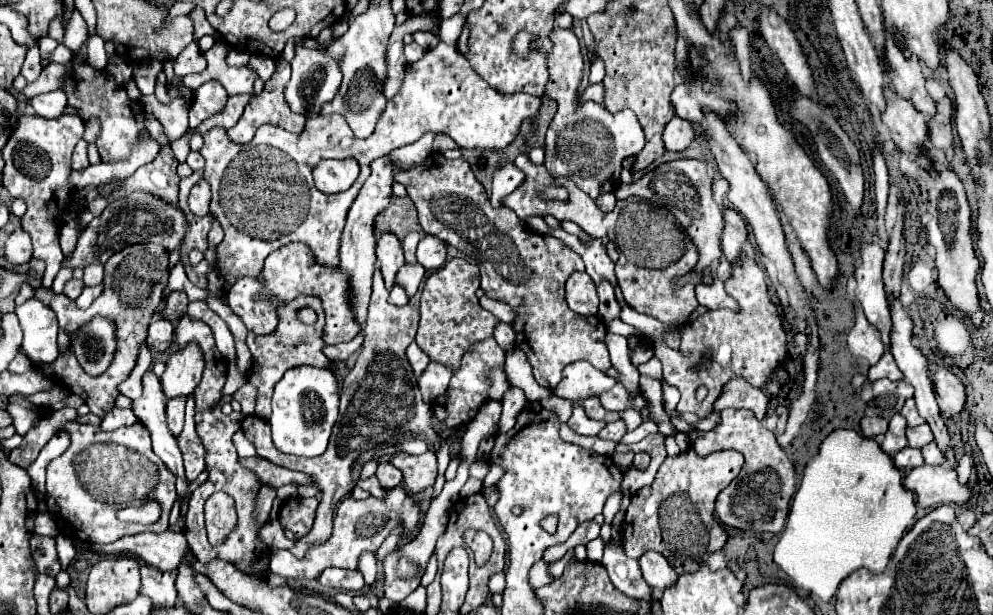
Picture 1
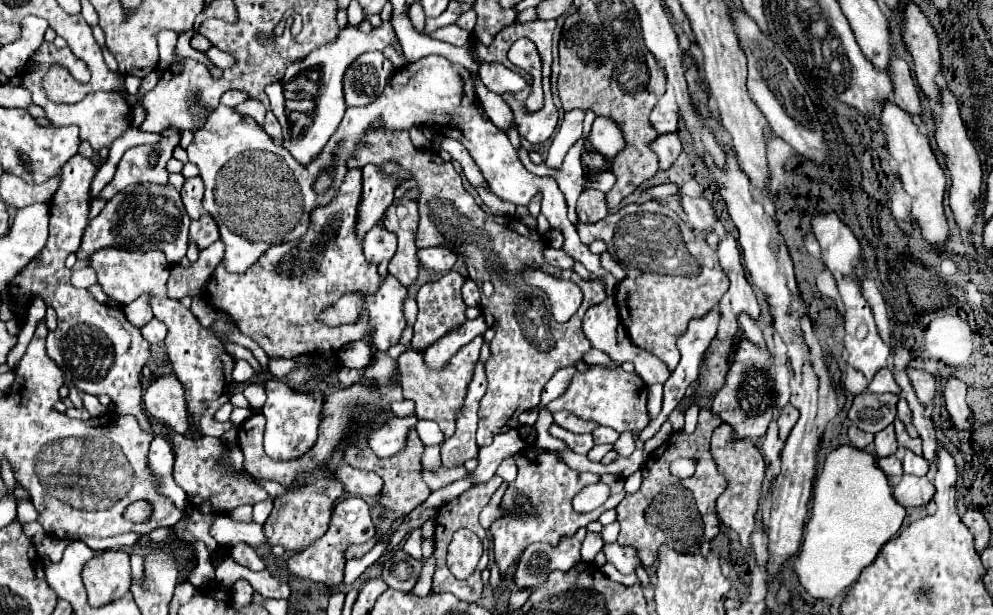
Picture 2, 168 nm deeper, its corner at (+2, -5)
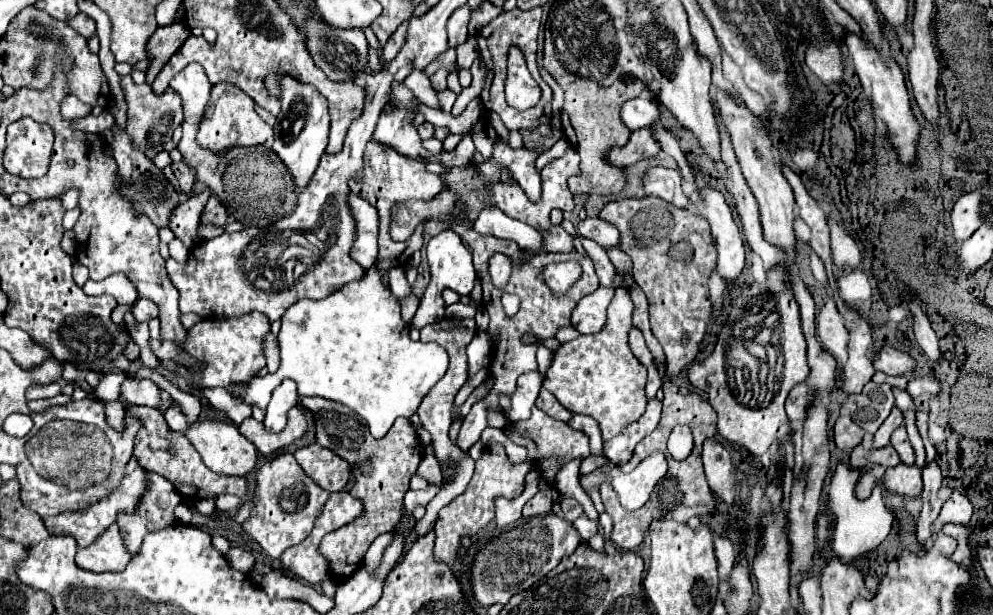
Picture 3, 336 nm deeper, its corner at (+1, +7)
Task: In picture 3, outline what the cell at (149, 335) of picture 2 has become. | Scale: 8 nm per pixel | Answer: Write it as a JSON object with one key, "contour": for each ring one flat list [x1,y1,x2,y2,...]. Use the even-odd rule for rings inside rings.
{"contour":[[137,299,137,303,135,303,135,309,133,309,133,317,137,319,137,321,145,321,145,323,149,323,151,319,155,319,157,317,157,305,153,303,153,301,149,301,149,299]]}

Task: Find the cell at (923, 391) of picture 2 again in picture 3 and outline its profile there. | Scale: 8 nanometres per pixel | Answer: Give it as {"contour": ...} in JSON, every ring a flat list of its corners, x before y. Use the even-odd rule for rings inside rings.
{"contour":[[883,347,875,359,875,369,883,371,887,375,909,375,913,377,917,369,917,361,899,349,893,347]]}

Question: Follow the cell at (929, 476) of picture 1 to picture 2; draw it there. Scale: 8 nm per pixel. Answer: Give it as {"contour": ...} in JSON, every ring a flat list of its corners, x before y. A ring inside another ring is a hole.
{"contour":[[902,475,892,495,902,507,920,507,920,505,926,505,934,497,934,491,936,487,928,475,924,477]]}

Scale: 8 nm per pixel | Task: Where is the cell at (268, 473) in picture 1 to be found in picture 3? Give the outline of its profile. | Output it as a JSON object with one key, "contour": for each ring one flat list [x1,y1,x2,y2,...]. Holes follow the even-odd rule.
{"contour":[[129,407,129,413,135,413,137,417,143,419,143,429,139,431,137,439,135,439,135,455,139,457,139,463,143,467,147,467,149,471,157,471,159,475,167,477,177,491,187,497,191,503,195,499,203,499,203,497,217,497,223,493,231,493,231,495,239,495,243,499,249,497,249,481,245,477,227,477,227,475,219,475,213,473,205,467,205,463,201,461,199,453,193,449,193,445,177,431,169,429,163,413,159,409,153,407],[169,447,175,449,175,453,169,451]]}

